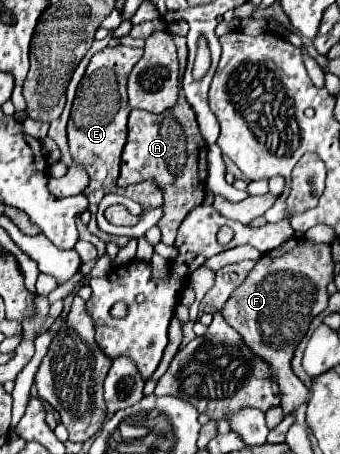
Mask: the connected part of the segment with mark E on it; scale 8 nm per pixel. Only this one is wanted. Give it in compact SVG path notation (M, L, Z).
M113 47L113 49L103 49L95 53L89 61L89 67L77 87L77 95L71 107L71 117L67 123L67 137L71 139L71 151L73 159L83 161L83 169L89 175L89 185L85 187L83 195L89 201L89 211L91 211L91 223L87 225L91 233L95 233L99 239L105 243L113 241L117 247L125 247L129 237L113 236L103 233L97 223L95 223L95 213L99 201L107 193L121 193L133 201L140 203L144 209L155 209L163 203L163 197L159 195L159 189L155 183L139 183L139 185L129 185L125 189L119 189L115 185L115 179L119 175L119 163L121 163L121 151L127 139L127 117L129 117L129 103L127 103L127 77L133 65L141 59L143 51L141 49L131 49L131 47Z

